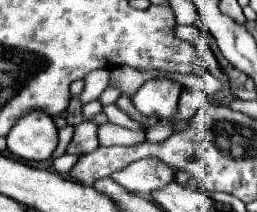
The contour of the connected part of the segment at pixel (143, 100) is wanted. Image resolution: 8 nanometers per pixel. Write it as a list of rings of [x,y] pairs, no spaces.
[[[148,80],[144,86],[134,94],[132,102],[138,112],[144,116],[156,118],[172,118],[178,112],[178,98],[182,86],[170,80]]]

